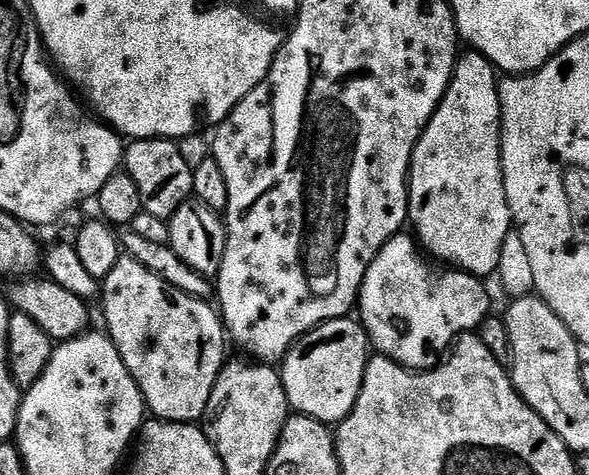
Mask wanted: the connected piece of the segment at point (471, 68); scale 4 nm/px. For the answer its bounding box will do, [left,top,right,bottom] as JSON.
[408,54,512,277]

